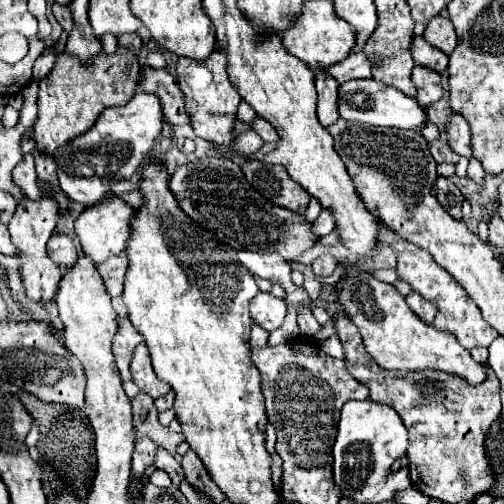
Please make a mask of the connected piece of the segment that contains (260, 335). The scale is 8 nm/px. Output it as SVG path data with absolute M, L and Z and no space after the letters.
M253 323L251 327L251 347L263 347L269 341L269 331L265 331L259 323Z

